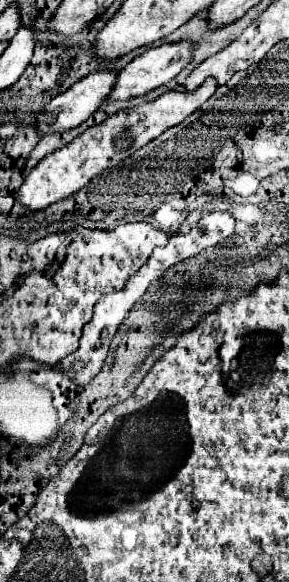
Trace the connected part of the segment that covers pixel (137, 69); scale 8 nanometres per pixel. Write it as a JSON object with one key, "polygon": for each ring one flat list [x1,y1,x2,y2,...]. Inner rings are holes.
{"polygon":[[179,41,175,45,159,45,153,47,149,51,145,51,143,55,135,57,117,77,111,93,107,95,105,101,127,101,131,97,143,97,147,95,151,89,157,89,165,83,169,83,185,65,187,61,191,61,191,43]]}

